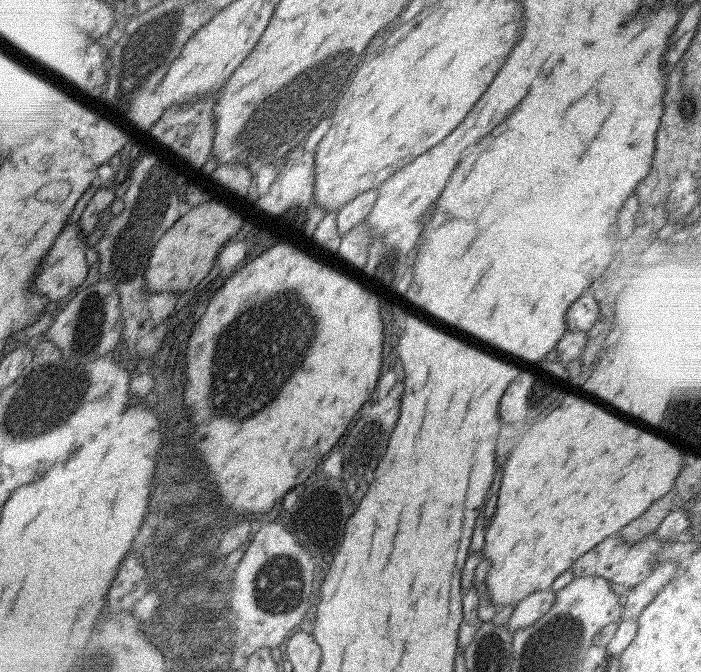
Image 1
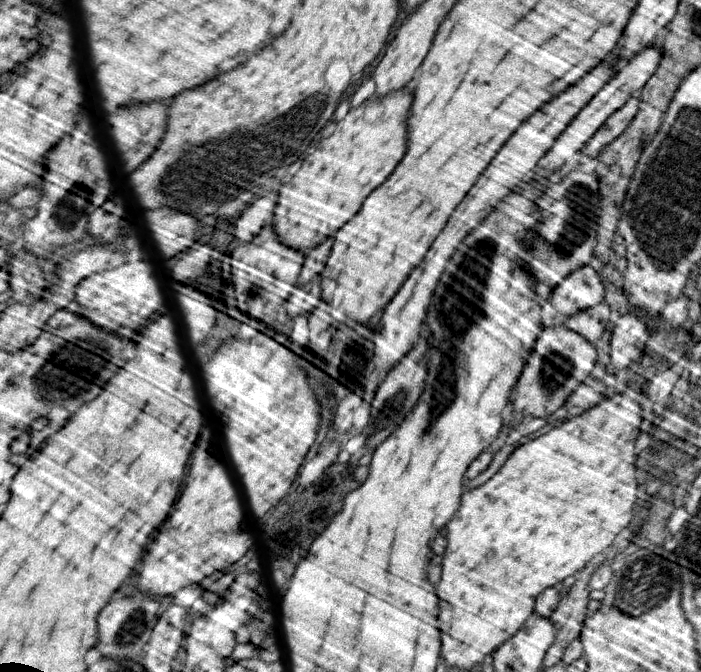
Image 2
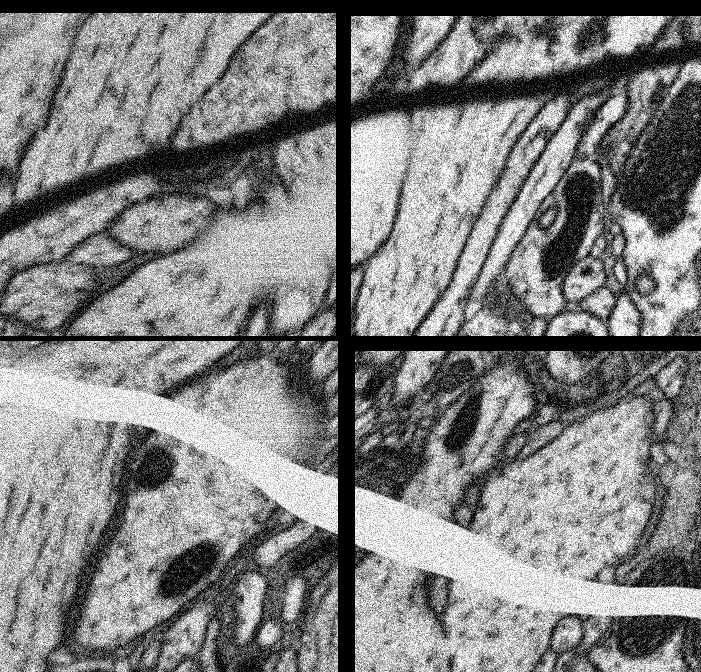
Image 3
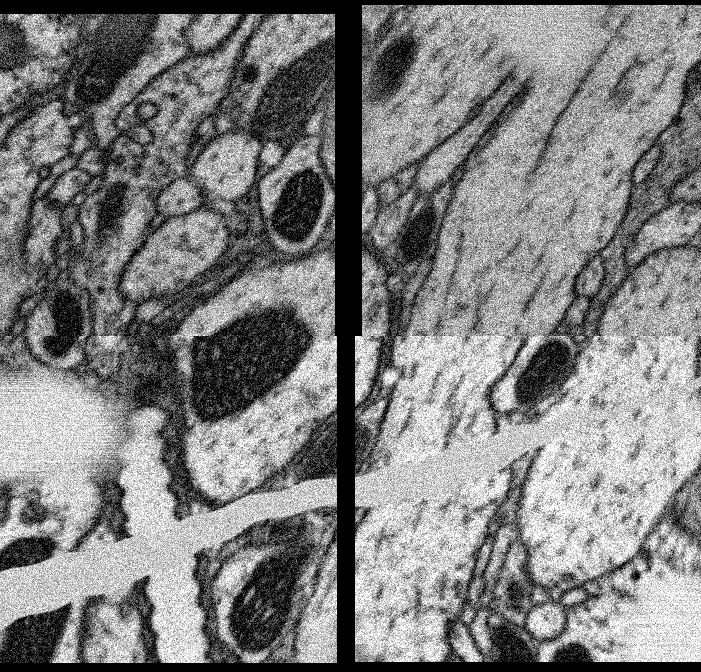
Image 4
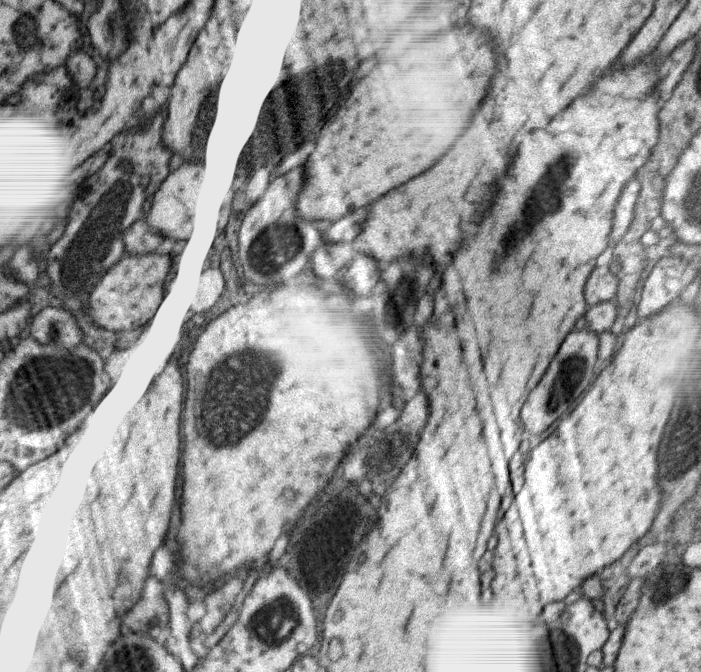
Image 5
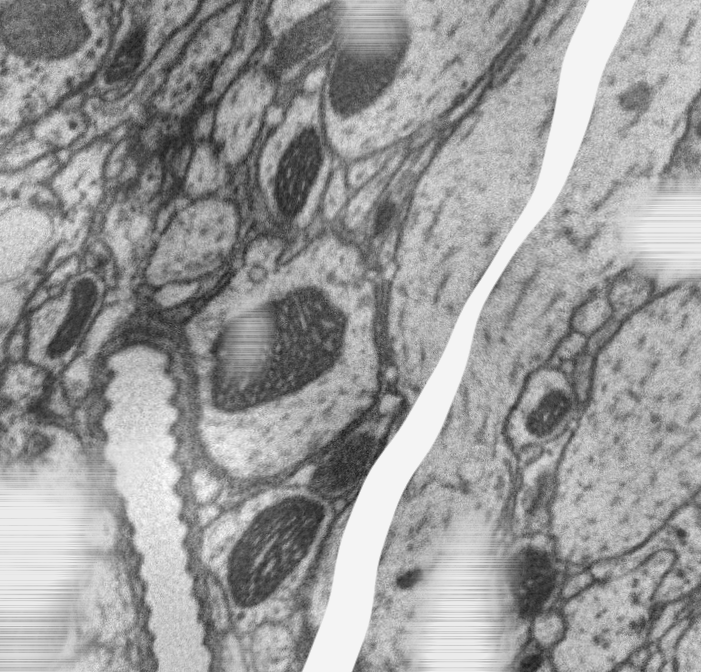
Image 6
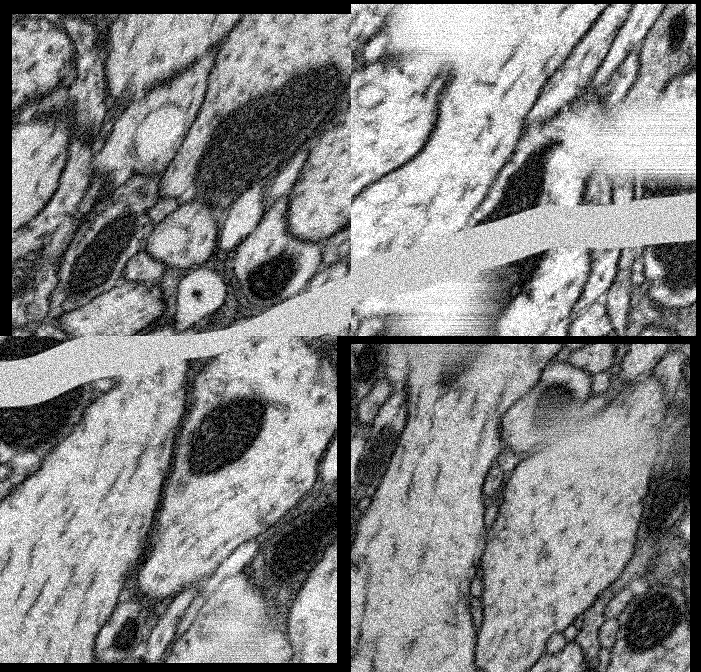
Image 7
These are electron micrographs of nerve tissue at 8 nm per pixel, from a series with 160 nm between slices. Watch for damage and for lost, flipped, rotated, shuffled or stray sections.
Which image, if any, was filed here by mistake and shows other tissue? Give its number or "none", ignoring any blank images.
none

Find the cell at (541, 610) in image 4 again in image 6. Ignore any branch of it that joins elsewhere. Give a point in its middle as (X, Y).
(548, 627)

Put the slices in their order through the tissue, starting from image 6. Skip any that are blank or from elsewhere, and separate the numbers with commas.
6, 4, 1, 5, 7, 2, 3

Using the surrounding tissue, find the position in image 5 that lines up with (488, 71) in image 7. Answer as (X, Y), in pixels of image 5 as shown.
(507, 80)

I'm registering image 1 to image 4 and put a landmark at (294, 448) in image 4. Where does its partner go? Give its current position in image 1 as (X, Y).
(331, 440)

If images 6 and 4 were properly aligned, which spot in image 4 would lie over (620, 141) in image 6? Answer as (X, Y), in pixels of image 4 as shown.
(628, 103)

